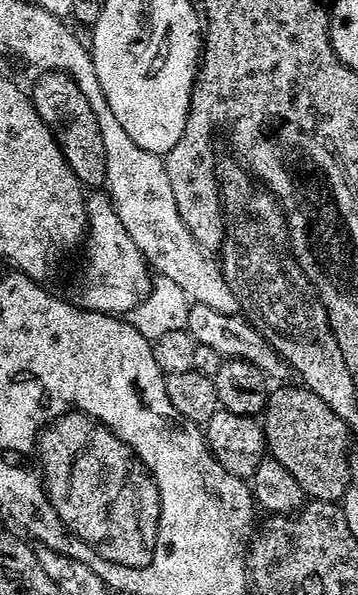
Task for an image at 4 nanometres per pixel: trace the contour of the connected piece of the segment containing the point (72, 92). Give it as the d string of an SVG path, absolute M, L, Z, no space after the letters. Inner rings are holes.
M48 69L36 77L39 78L35 86L29 89L31 102L59 144L59 150L65 155L65 163L69 163L80 185L102 186L107 179L105 143L101 143L101 126L97 124L97 115L93 115L93 107L89 107L89 99L85 99L85 95L81 95L81 87L77 87L77 83L73 83L73 79L61 71Z

